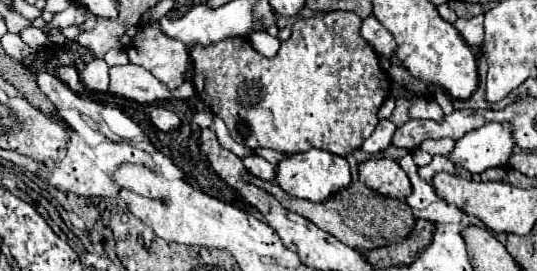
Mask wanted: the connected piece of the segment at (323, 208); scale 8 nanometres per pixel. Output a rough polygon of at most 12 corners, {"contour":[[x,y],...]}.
{"contour":[[360,149],[346,159],[352,185],[324,203],[248,181],[348,247],[372,251],[404,241],[412,209],[358,181]]}

